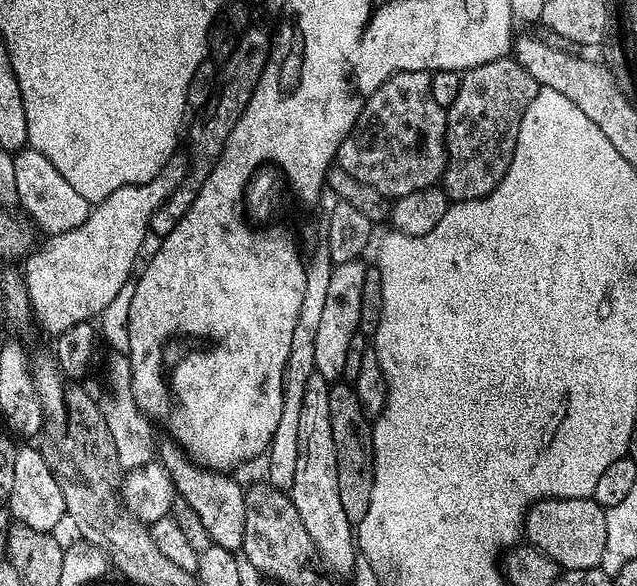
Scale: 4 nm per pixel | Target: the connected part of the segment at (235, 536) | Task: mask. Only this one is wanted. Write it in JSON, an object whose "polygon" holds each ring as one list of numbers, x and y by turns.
{"polygon":[[169,439,166,440,166,445,163,446,163,444,160,446,159,449,159,461,160,464,164,465,165,470,167,471,167,475,169,478,173,481,173,488,175,490,176,496,182,497,183,499,187,499,187,503,191,503,191,507,195,507,195,515,199,515,199,519,203,522,203,527,207,529,207,533,209,535,210,542,220,550,223,550,224,552,238,552,240,550,240,547,243,543,243,535,246,534,246,519,247,519,247,507,245,506,245,489,243,488,243,485,240,485,237,481,232,481,230,474,225,471,218,471,216,469,207,469,203,465,197,464,196,461,192,461,192,459,189,458,188,453,185,452,184,449,181,448,180,445,177,444,176,441]]}

